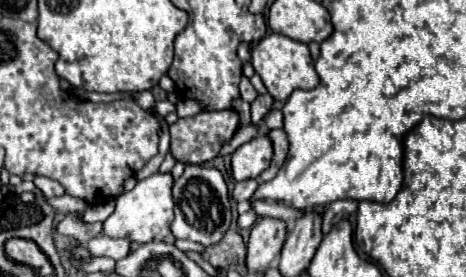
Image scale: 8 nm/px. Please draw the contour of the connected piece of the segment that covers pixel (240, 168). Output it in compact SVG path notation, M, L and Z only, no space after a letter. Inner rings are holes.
M260 134L248 144L242 144L232 154L232 176L236 182L260 178L260 174L268 168L272 160L272 144L268 144L268 136Z

